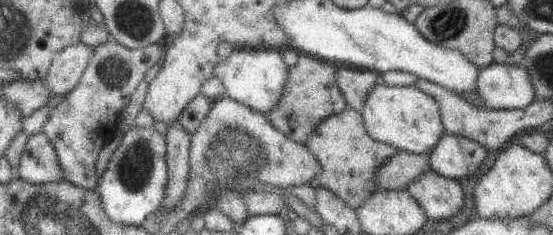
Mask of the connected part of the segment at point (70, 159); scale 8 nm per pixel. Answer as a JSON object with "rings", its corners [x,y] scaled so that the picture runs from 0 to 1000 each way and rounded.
{"rings":[[[197,166],[168,204],[170,226],[143,353],[90,468],[76,532],[74,562],[98,626],[116,770],[157,809],[172,804],[175,753],[170,698],[177,651],[213,566],[217,472],[230,447],[235,404],[264,306],[288,268],[297,187],[288,179],[251,209],[233,209]]]}

